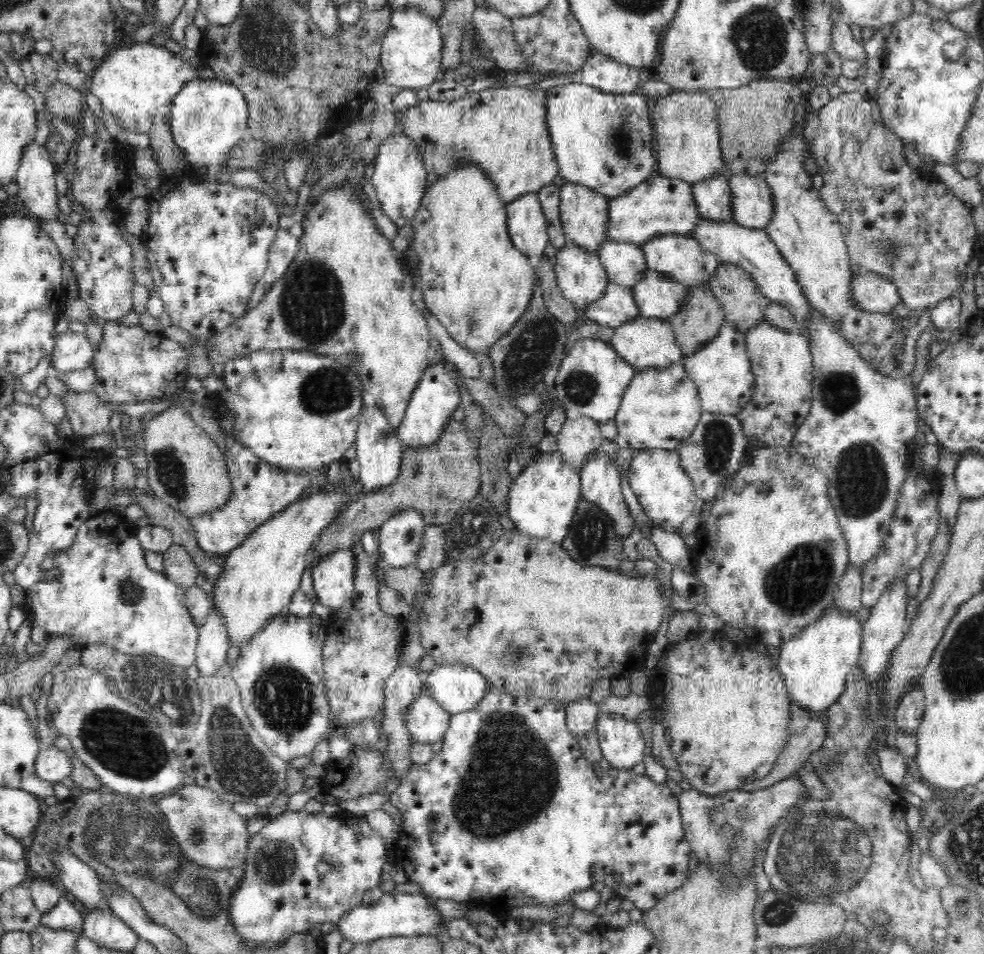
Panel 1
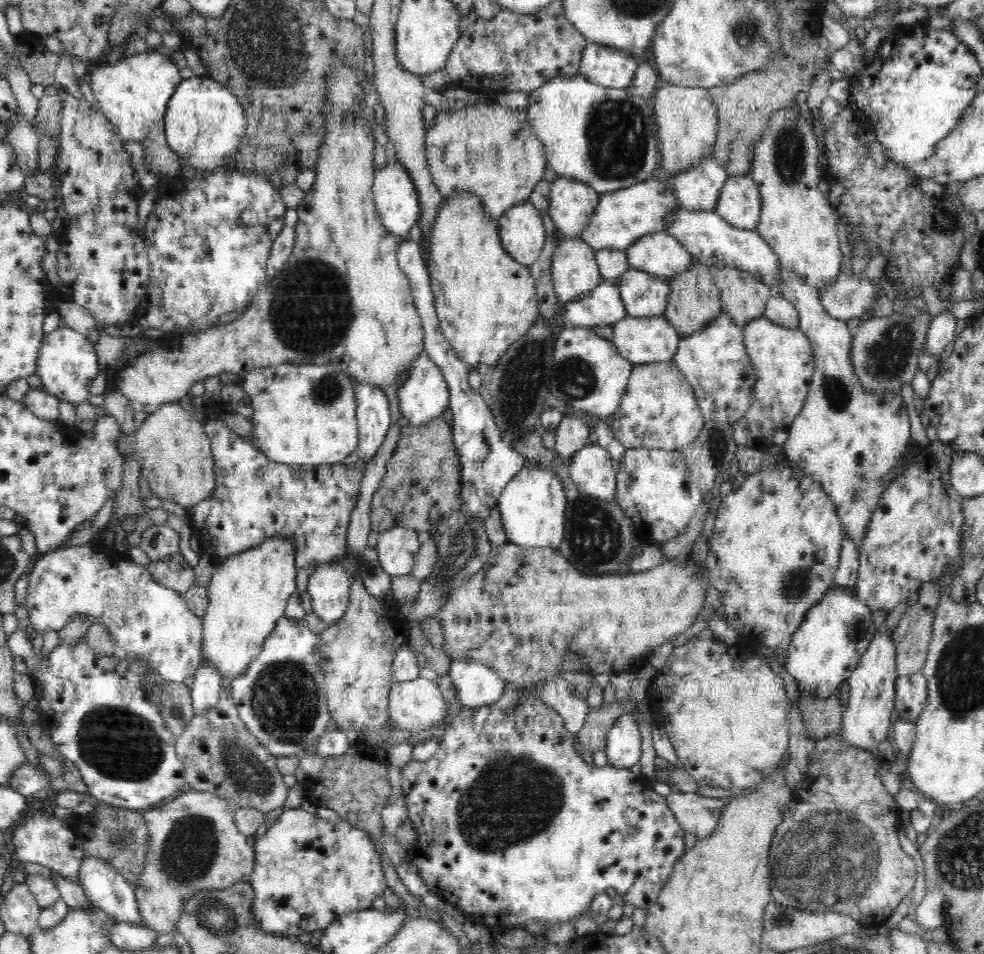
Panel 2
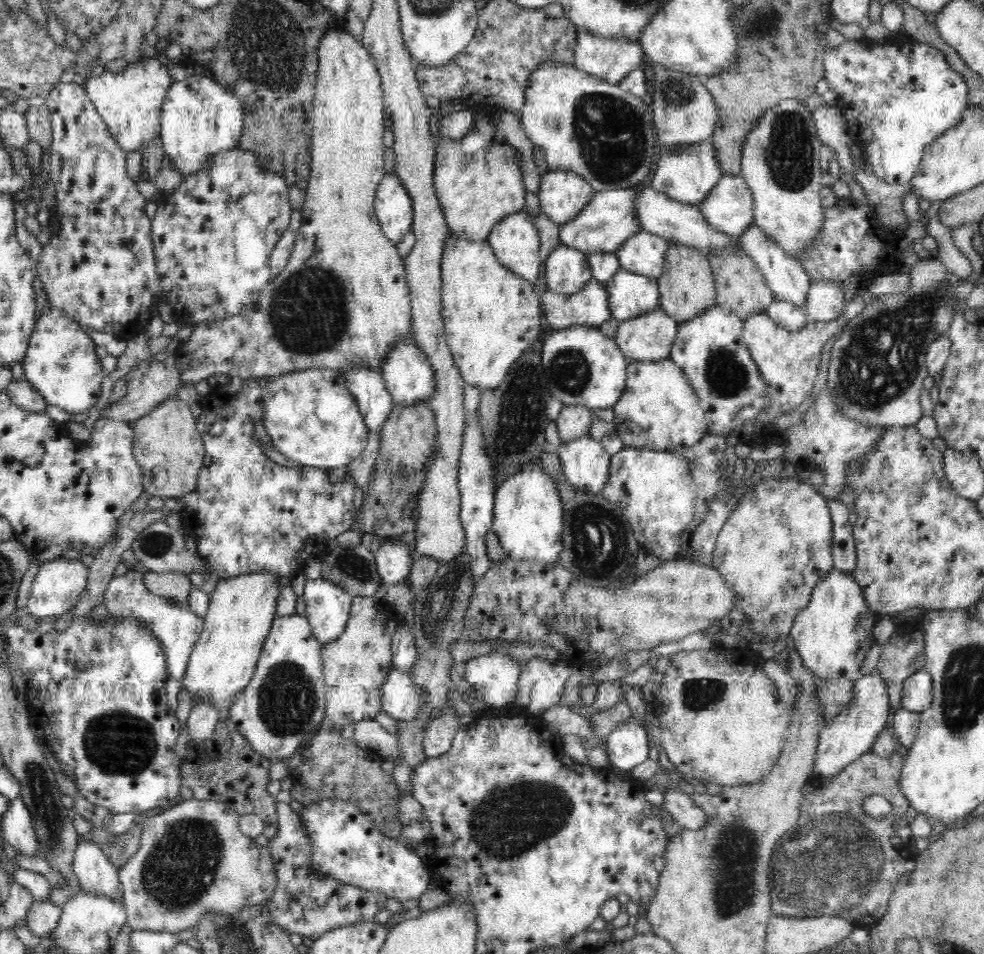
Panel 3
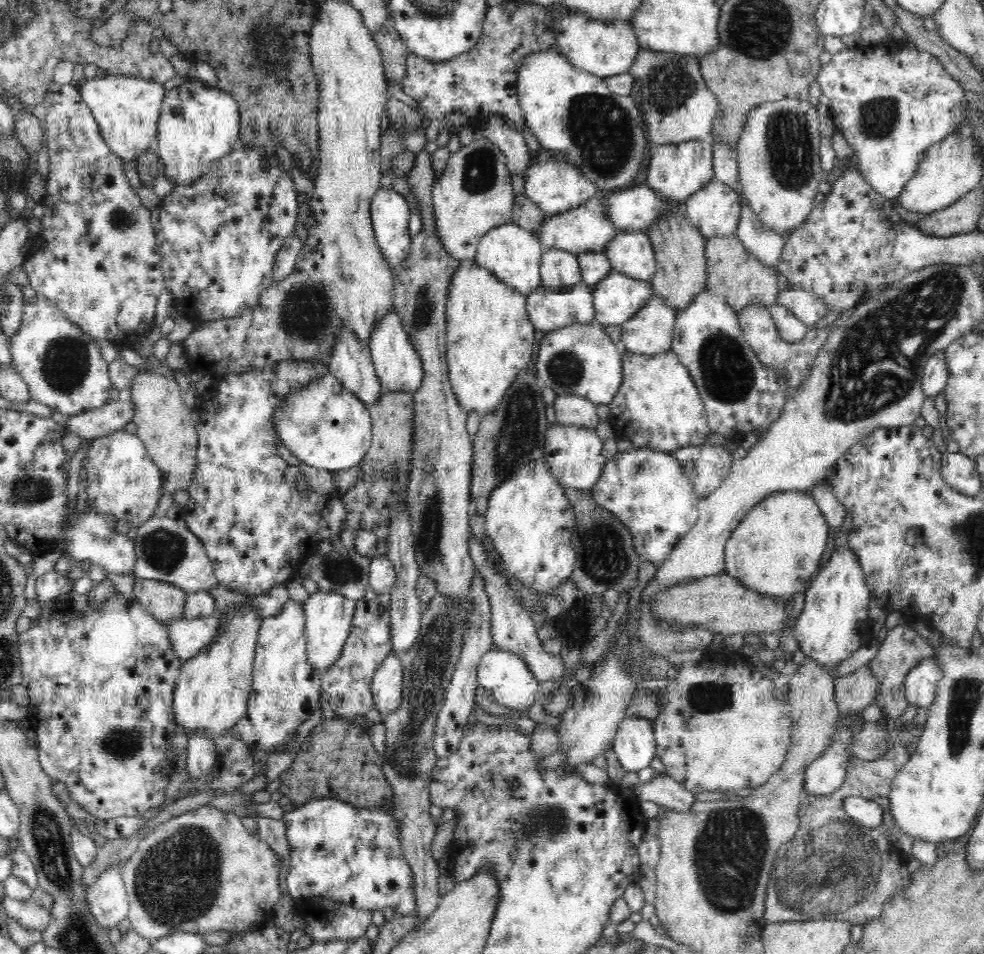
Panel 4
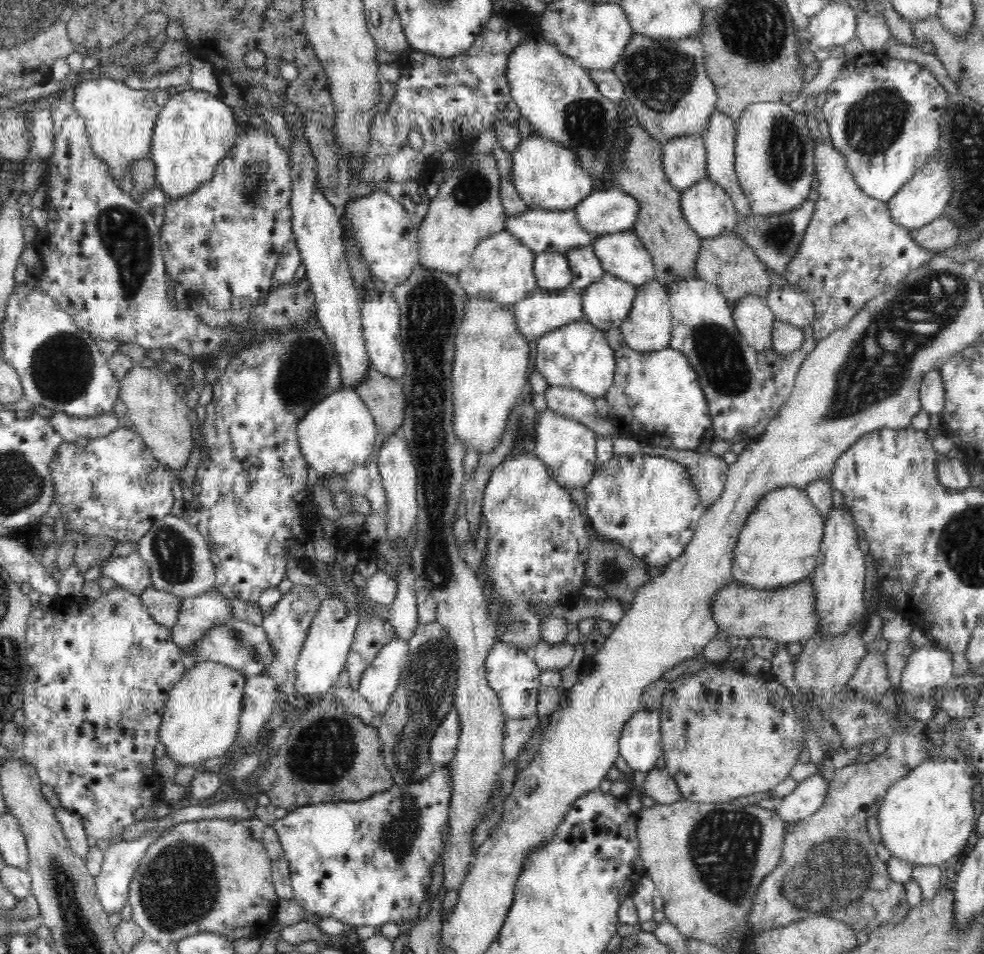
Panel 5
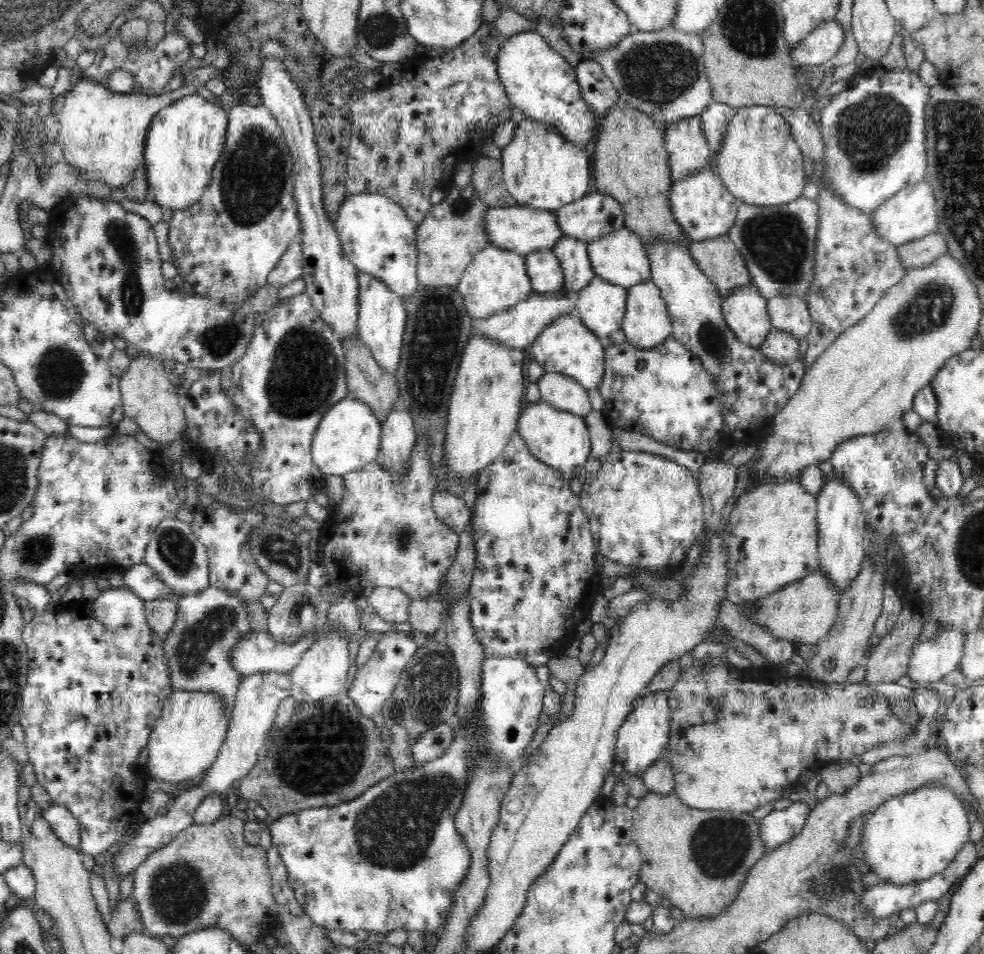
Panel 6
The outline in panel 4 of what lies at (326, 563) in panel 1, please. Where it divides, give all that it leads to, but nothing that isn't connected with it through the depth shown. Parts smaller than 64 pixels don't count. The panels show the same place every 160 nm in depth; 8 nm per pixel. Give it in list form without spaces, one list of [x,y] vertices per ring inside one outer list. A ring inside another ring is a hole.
[[[318,590],[303,602],[305,614],[305,637],[307,640],[307,663],[314,677],[320,678],[342,655],[346,640],[352,628],[356,602],[332,592]]]

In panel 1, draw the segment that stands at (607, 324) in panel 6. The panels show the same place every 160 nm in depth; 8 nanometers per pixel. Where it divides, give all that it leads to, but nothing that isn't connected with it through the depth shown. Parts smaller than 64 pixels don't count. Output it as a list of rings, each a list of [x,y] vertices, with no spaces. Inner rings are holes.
[[[646,270],[643,277],[631,287],[640,317],[648,319],[667,319],[680,310],[680,305],[688,296],[688,285],[680,284],[675,280],[661,276],[659,272]]]

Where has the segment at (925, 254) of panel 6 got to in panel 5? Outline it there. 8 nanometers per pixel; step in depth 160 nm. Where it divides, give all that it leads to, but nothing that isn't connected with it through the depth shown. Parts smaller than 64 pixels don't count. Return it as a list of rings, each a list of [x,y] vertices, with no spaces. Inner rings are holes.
[[[938,216],[926,226],[920,226],[910,231],[910,236],[916,244],[930,252],[944,252],[948,248],[957,245],[958,229],[947,216]]]

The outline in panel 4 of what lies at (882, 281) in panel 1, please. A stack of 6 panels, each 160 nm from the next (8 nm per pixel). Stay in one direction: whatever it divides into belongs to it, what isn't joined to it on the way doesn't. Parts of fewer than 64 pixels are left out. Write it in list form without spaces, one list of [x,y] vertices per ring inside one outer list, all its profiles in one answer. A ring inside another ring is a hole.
[[[800,288],[781,289],[774,303],[787,308],[809,326],[814,326],[828,311],[827,304],[817,294]]]

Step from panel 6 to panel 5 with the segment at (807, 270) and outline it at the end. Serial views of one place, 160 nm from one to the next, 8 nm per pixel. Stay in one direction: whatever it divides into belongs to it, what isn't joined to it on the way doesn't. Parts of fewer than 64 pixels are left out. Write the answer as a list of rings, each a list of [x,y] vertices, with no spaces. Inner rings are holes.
[[[808,199],[798,208],[788,212],[769,214],[768,216],[750,213],[740,220],[735,232],[756,253],[758,260],[763,262],[764,266],[773,270],[776,276],[782,277],[782,274],[788,268],[788,264],[794,260],[794,256],[800,250],[800,244],[804,240],[804,234],[806,234],[806,228],[810,224],[814,209],[815,202],[810,202],[810,199]]]

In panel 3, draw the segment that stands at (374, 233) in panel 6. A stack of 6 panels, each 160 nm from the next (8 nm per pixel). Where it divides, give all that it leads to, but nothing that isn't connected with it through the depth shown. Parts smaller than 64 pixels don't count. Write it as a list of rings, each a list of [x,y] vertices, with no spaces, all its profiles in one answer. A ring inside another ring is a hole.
[[[394,172],[385,174],[380,181],[373,207],[384,236],[392,244],[400,244],[413,225],[413,204],[411,196]]]

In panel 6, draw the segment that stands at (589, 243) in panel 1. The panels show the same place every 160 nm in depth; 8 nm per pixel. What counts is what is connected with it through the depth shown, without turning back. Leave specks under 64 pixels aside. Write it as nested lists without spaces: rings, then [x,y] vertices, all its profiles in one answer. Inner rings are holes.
[[[522,119],[514,131],[511,141],[503,148],[500,156],[504,186],[517,200],[520,207],[554,211],[565,204],[584,198],[590,188],[590,158],[586,150],[565,139],[556,129],[534,119]]]

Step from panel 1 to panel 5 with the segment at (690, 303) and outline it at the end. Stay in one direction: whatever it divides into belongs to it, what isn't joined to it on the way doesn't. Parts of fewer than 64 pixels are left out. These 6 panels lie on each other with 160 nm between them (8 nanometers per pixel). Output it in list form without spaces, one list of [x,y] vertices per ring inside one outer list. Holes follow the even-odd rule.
[[[626,120],[626,132],[628,132],[628,144],[620,168],[613,173],[612,186],[620,188],[622,192],[638,201],[639,213],[632,230],[651,254],[656,281],[664,285],[667,290],[672,281],[684,277],[696,277],[696,258],[703,239],[683,217],[681,191],[674,188],[664,174],[663,144],[648,134],[639,120],[635,122]]]

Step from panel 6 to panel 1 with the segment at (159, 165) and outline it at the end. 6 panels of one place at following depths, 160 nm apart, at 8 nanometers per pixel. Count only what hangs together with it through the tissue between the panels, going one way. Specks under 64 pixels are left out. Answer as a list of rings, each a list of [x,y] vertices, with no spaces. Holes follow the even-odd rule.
[[[192,79],[187,82],[180,92],[172,99],[171,117],[168,119],[171,128],[173,141],[184,153],[184,161],[193,166],[210,166],[216,168],[230,158],[230,150],[238,146],[246,138],[248,130],[248,103],[243,92],[229,82],[222,82],[218,79]]]

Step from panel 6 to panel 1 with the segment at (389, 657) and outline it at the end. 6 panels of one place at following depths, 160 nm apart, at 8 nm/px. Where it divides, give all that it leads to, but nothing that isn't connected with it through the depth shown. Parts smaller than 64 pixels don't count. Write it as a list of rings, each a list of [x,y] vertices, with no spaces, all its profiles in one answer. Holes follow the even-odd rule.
[[[422,685],[420,696],[412,701],[403,723],[414,742],[432,745],[443,740],[449,729],[449,718],[450,714],[428,693],[426,685]]]

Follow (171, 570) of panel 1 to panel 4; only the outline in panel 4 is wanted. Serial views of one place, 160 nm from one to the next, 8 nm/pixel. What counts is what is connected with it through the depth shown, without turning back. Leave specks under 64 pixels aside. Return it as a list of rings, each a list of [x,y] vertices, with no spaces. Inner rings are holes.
[[[136,577],[133,593],[156,620],[167,624],[168,620],[183,618],[187,593],[179,586]]]

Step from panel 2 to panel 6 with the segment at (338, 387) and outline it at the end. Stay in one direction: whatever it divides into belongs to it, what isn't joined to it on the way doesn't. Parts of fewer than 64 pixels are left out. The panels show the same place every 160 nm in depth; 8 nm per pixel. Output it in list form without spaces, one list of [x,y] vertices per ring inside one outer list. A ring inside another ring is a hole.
[[[344,398],[324,414],[318,425],[312,442],[311,455],[314,464],[325,475],[342,476],[376,461],[376,456],[380,452],[381,422],[364,402]]]

